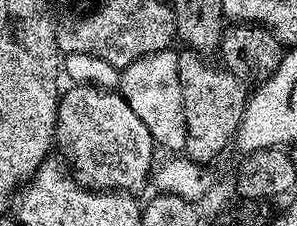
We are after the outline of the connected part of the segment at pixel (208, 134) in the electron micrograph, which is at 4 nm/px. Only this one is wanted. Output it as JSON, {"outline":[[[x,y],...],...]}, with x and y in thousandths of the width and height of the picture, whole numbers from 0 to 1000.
{"outline":[[[620,217],[603,239],[609,442],[623,456],[623,681],[640,712],[700,726],[751,659],[788,633],[791,588],[818,527],[838,429],[835,385],[747,288],[721,292],[710,265],[657,221]]]}

